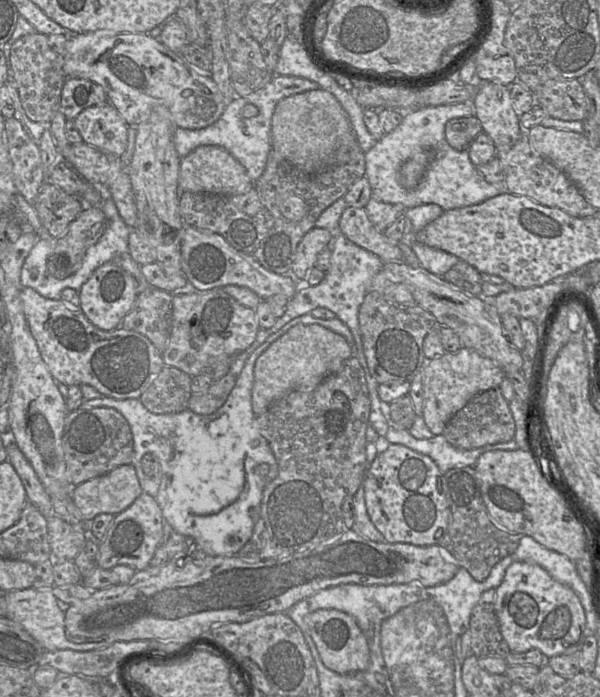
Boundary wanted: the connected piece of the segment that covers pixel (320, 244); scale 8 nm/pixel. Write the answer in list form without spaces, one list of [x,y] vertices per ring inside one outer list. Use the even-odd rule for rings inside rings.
[[[316,226],[304,235],[297,247],[292,265],[292,270],[298,279],[305,279],[310,270],[315,267],[317,255],[330,246],[332,239],[333,233]]]

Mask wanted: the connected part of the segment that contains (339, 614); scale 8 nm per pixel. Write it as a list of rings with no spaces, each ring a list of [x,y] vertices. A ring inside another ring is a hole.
[[[303,599],[286,611],[286,614],[300,628],[302,634],[309,634],[313,639],[323,664],[339,674],[354,674],[367,669],[370,663],[370,649],[367,639],[357,621],[349,614],[336,609],[319,609],[310,612],[308,600]]]

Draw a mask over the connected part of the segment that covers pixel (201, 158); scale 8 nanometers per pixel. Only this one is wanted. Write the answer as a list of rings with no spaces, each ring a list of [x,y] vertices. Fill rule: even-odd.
[[[202,145],[180,160],[179,190],[223,195],[244,194],[254,187],[244,166],[227,150],[216,145]]]

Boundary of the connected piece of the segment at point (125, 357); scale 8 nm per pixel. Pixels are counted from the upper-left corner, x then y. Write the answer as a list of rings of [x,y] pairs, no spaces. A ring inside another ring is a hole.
[[[29,287],[22,288],[21,300],[40,355],[58,383],[89,385],[115,399],[139,399],[165,366],[161,353],[140,333],[121,326],[114,330],[101,330],[79,308],[70,307],[60,299],[47,299]]]

